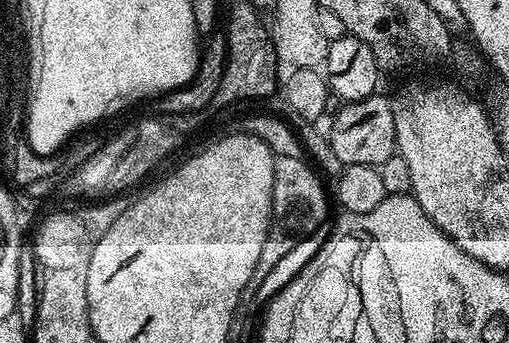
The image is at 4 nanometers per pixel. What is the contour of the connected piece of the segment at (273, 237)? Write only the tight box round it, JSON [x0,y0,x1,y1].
[257,154,328,268]

